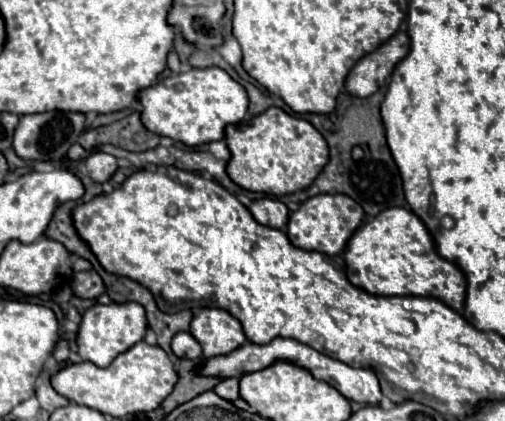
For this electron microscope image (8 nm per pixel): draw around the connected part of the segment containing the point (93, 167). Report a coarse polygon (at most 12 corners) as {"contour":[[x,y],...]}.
{"contour":[[94,152],[84,166],[94,182],[106,182],[118,168],[116,158]]}

